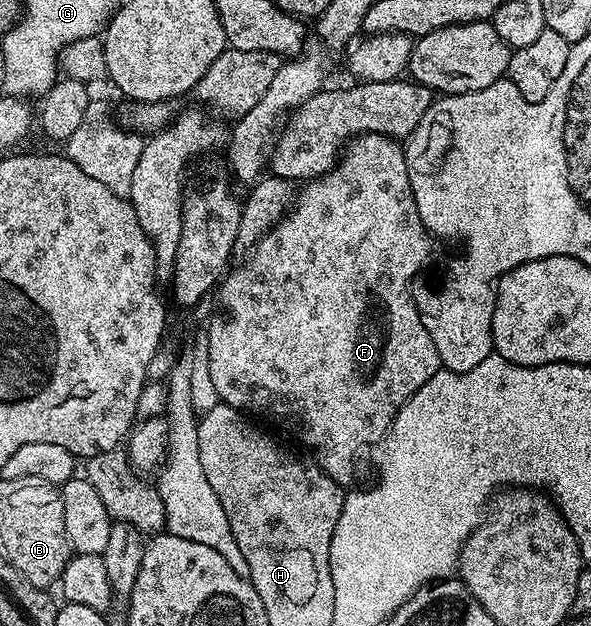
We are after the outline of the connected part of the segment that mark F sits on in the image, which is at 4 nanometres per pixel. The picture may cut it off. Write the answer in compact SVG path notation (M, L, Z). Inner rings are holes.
M361 133L346 146L338 164L330 172L301 186L296 204L266 236L259 239L249 254L250 261L244 262L239 269L231 268L221 282L222 305L226 313L218 313L211 319L208 332L208 368L212 371L212 383L216 387L219 402L230 405L243 415L254 419L263 417L287 429L300 444L307 445L314 452L313 460L337 485L350 487L354 481L354 456L358 449L365 445L377 446L404 402L413 393L420 391L420 387L424 387L424 383L428 383L428 379L432 379L432 375L436 375L440 368L436 343L430 338L424 313L418 310L414 293L410 290L414 276L430 257L430 241L431 234L427 233L420 219L420 211L416 211L416 199L408 179L405 148L395 138L385 137L383 133Z

